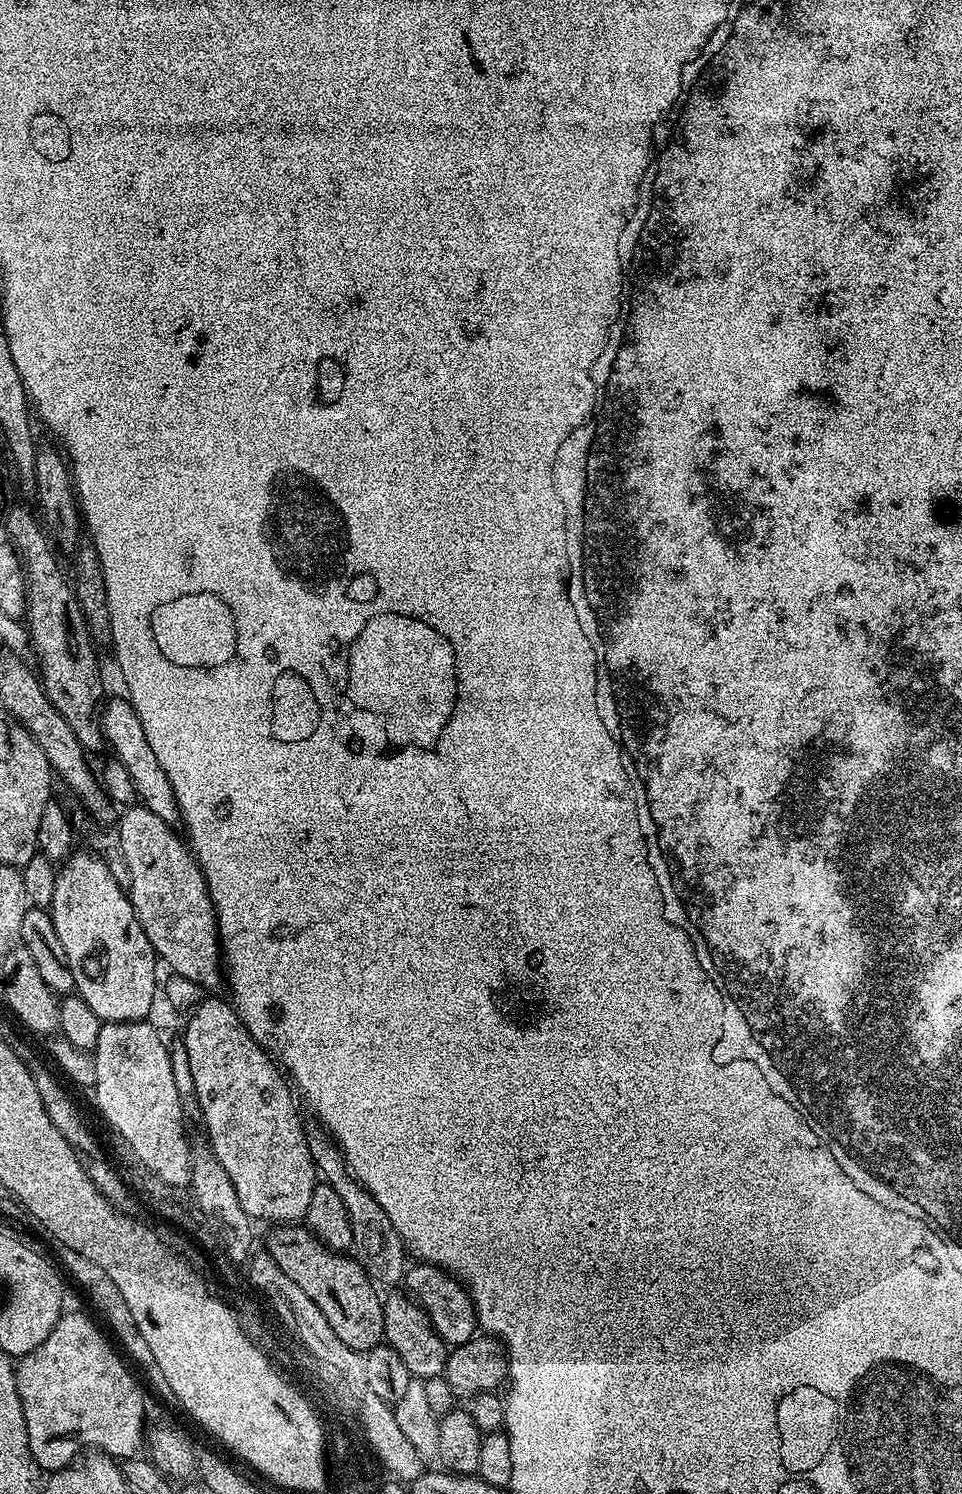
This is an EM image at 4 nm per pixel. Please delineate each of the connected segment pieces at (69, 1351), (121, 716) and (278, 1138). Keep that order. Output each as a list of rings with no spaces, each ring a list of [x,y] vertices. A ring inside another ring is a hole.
[[[68,1310],[61,1315],[54,1330],[46,1334],[46,1342],[23,1356],[15,1365],[30,1454],[37,1468],[45,1473],[62,1470],[76,1459],[81,1450],[99,1450],[113,1458],[127,1458],[137,1455],[145,1443],[144,1396],[135,1378],[128,1373],[127,1366],[120,1361],[121,1353],[115,1348],[116,1353],[108,1345],[109,1337],[105,1336],[96,1329],[90,1317]]]
[[[109,697],[101,709],[100,725],[103,727],[103,734],[109,749],[114,750],[115,759],[122,762],[126,770],[130,773],[130,778],[134,781],[137,799],[150,810],[152,814],[161,818],[172,827],[177,827],[181,823],[180,811],[177,800],[174,798],[173,786],[166,777],[165,770],[158,763],[154,750],[150,747],[150,742],[146,739],[146,732],[142,729],[141,719],[129,701],[120,698]]]
[[[201,999],[191,1009],[189,1016],[192,1017],[188,1020],[188,1029],[182,1032],[182,1039],[196,1087],[196,1104],[204,1115],[204,1128],[212,1143],[210,1151],[222,1170],[230,1174],[230,1182],[234,1182],[234,1194],[238,1194],[242,1210],[246,1210],[253,1221],[269,1220],[272,1226],[292,1226],[303,1221],[307,1207],[310,1206],[311,1195],[318,1185],[318,1173],[310,1158],[310,1146],[306,1142],[306,1124],[300,1121],[300,1112],[296,1109],[297,1097],[285,1073],[275,1059],[272,1061],[260,1049],[259,1042],[248,1033],[244,1025],[247,1023],[229,1001],[227,1004],[224,1000]]]

